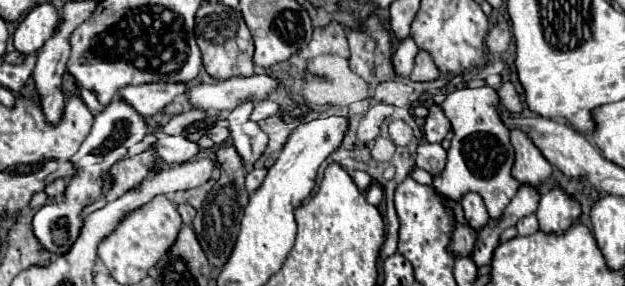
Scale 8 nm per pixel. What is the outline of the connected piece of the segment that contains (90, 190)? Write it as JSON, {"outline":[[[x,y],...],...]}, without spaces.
{"outline":[[[117,98],[111,100],[95,116],[89,136],[85,138],[85,142],[81,144],[77,154],[71,158],[71,162],[77,168],[77,174],[69,180],[65,196],[43,206],[33,218],[33,232],[45,248],[49,248],[53,254],[63,254],[69,250],[69,246],[77,240],[77,234],[83,224],[81,210],[85,206],[93,204],[95,200],[99,200],[109,168],[127,154],[127,148],[141,142],[147,132],[149,132],[149,126],[147,126],[145,118],[139,112],[133,112],[133,108],[129,108],[129,104],[125,104],[125,100],[117,100]]]}

